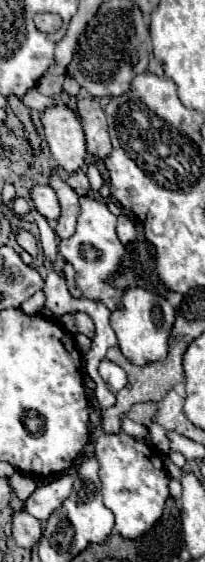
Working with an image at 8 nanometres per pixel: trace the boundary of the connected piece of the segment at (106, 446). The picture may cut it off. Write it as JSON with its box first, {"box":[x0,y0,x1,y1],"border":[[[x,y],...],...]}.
{"box":[95,432,169,538],"border":[[[101,432],[95,444],[95,456],[101,464],[99,478],[103,484],[103,502],[115,514],[115,530],[125,538],[139,538],[161,518],[165,500],[169,498],[169,476],[161,452],[153,444],[139,442],[125,432]]]}

